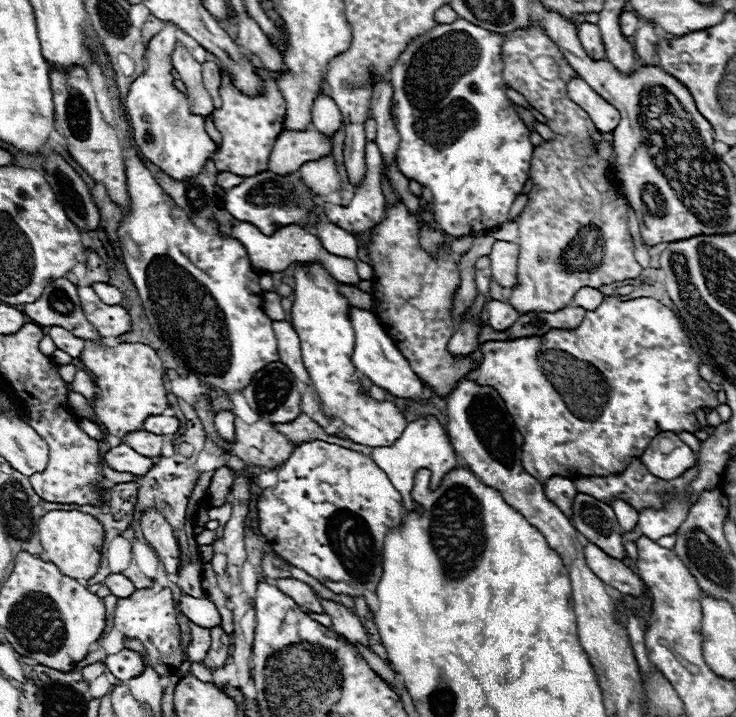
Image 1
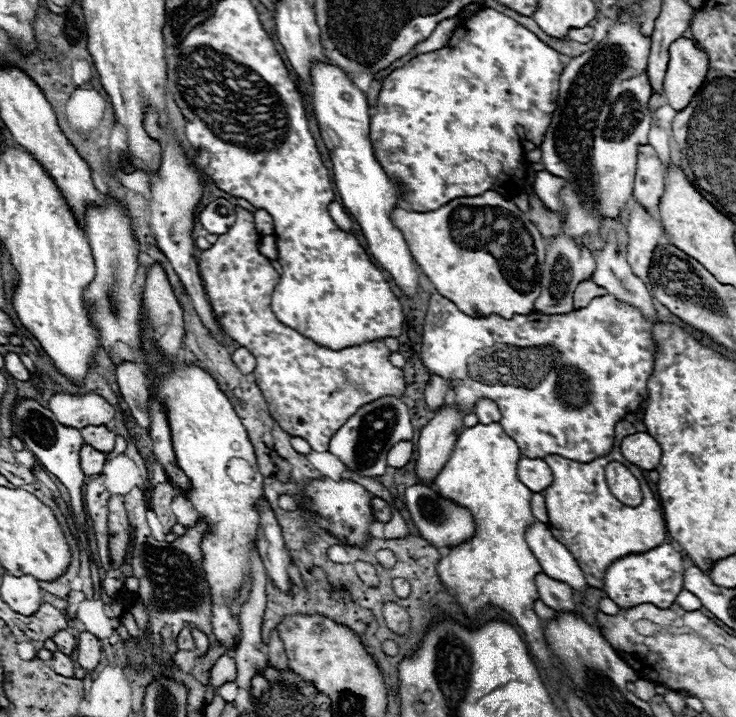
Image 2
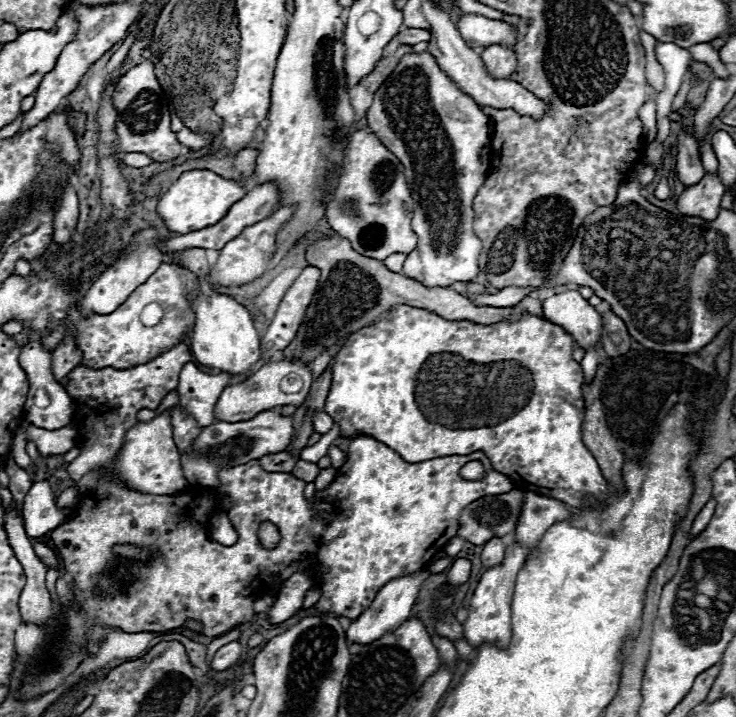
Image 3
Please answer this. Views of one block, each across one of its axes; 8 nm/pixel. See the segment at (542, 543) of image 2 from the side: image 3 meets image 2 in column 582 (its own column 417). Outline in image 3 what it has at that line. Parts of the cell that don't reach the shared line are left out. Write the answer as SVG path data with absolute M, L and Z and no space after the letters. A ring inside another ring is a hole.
M426 564L426 568L414 576L404 576L404 578L396 578L392 582L388 582L376 596L376 600L372 602L372 606L352 622L352 626L346 632L346 640L348 644L372 644L374 640L380 640L382 636L386 636L386 632L394 632L394 628L398 628L398 624L406 622L410 618L410 610L416 602L416 594L420 584L430 576L430 564Z

